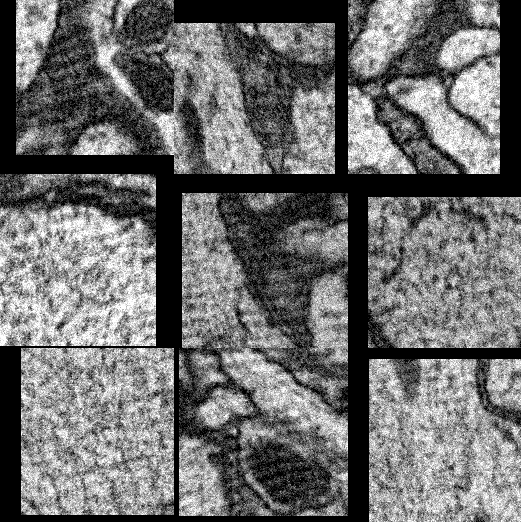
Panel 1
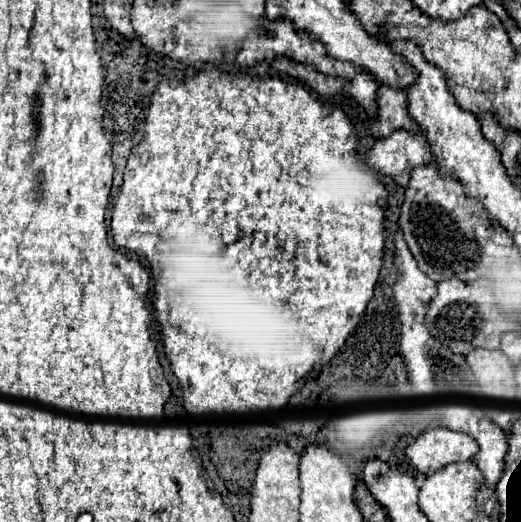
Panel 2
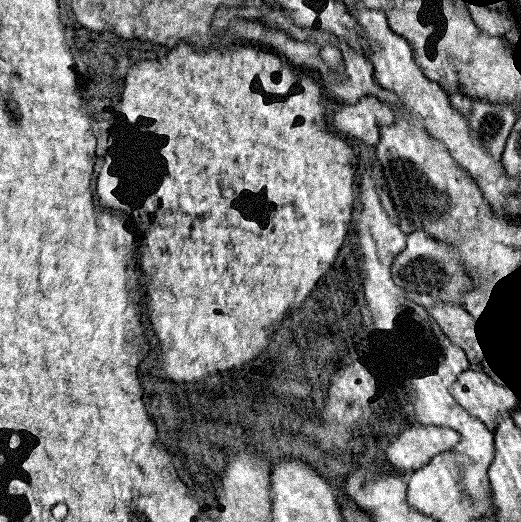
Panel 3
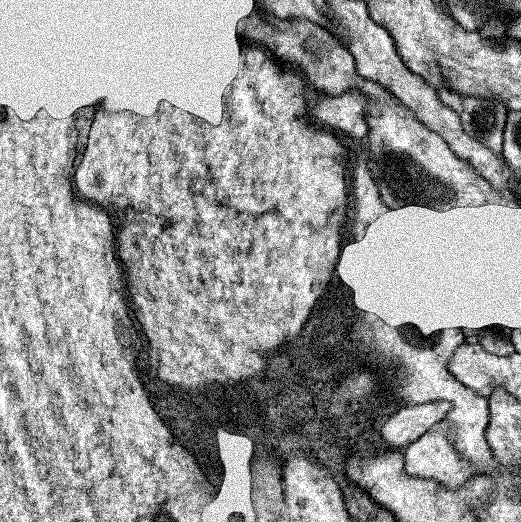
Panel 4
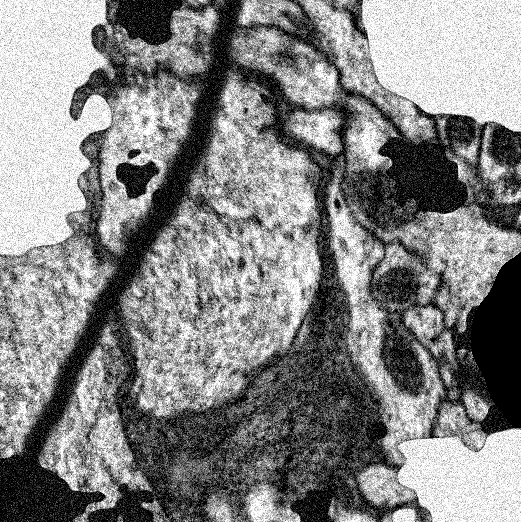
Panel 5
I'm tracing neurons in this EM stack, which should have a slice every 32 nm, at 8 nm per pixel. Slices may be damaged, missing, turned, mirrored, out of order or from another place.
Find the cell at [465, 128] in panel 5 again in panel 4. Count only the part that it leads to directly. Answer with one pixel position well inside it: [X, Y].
[483, 120]

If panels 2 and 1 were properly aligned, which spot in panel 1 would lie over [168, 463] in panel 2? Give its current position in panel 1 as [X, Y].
[228, 294]

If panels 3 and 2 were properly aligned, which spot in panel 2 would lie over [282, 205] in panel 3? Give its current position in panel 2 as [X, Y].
[305, 246]

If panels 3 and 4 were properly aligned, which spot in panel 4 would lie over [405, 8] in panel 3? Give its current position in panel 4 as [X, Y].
[384, 0]

